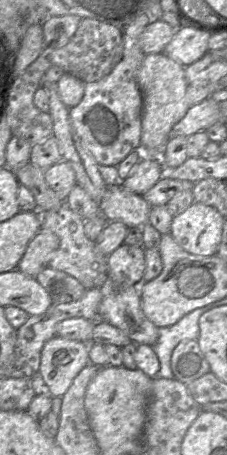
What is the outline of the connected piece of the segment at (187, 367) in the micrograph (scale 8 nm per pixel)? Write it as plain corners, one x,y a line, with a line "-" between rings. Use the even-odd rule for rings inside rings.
197,340
181,341
172,352
170,365
174,378
185,385
210,372

